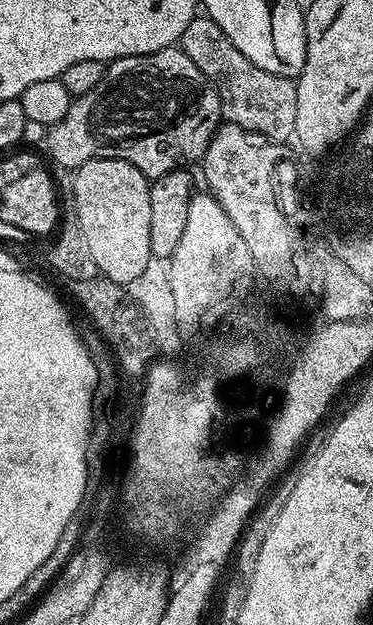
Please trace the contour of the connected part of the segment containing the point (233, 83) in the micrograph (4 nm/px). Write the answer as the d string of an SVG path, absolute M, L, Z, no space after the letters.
M206 17L189 21L178 46L219 92L226 122L241 125L247 131L255 131L272 141L295 135L297 93L292 80L253 65L253 61L249 61L249 57L245 57L245 53L241 53L233 41L229 41L229 37L225 37L223 30Z

